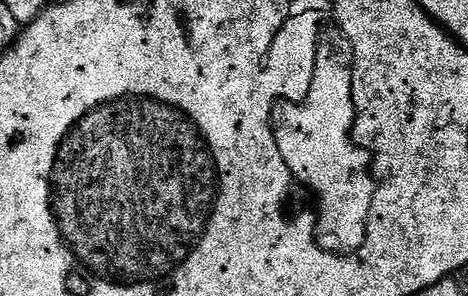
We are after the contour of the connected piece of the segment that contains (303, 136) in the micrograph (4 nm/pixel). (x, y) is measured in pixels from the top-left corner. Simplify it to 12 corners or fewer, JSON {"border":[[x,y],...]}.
{"border":[[328,43],[306,99],[274,114],[286,167],[320,200],[318,244],[370,233],[377,178],[352,142],[352,69]]}

